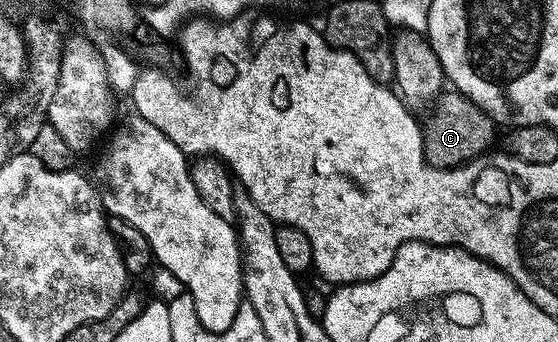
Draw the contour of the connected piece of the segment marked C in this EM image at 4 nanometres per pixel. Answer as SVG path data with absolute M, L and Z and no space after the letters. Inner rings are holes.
M444 89L430 100L431 112L422 116L423 156L434 167L461 167L478 159L488 150L487 146L495 139L497 124L490 115L486 115L472 99L466 99L461 92Z

